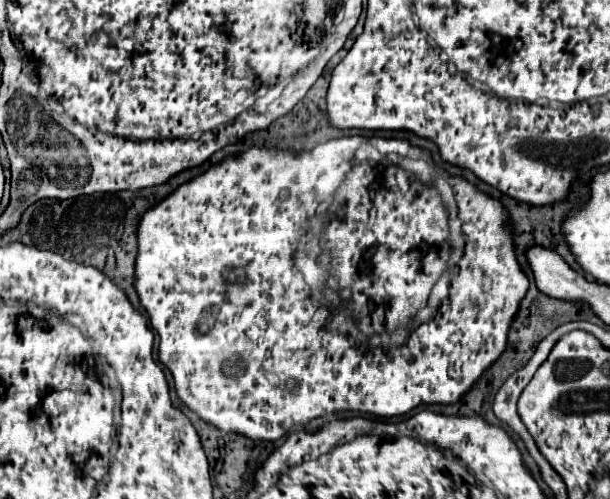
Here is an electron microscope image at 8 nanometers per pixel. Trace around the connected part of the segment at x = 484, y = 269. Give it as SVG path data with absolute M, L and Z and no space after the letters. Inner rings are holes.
M358 135L329 139L327 143L319 143L319 145L315 145L309 151L293 151L293 149L283 149L283 147L249 147L245 153L231 155L231 157L223 159L221 163L211 165L205 173L193 177L191 181L181 183L165 199L161 199L155 205L151 205L151 209L147 209L145 215L139 219L139 227L137 227L137 259L135 259L133 287L135 287L137 295L139 295L139 301L141 301L143 309L149 313L151 327L159 333L159 339L161 339L159 341L159 361L169 367L169 371L171 371L171 375L175 379L177 397L199 419L203 419L205 423L213 425L221 433L237 433L237 435L243 435L243 437L253 439L253 441L277 441L293 425L305 427L315 417L331 415L331 413L337 413L337 411L359 411L359 413L373 413L377 417L399 417L399 415L405 415L407 411L415 409L421 403L425 403L425 405L453 405L479 381L479 377L491 367L491 363L495 363L495 359L499 359L499 355L505 351L505 347L507 347L507 335L509 335L511 323L515 319L515 311L519 309L519 299L523 299L523 295L527 295L529 279L527 279L527 275L525 275L525 271L523 271L521 265L515 263L515 269L513 269L513 257L511 255L515 255L515 245L511 243L511 237L509 237L511 231L507 231L507 227L509 227L509 213L507 213L505 205L499 199L495 199L495 197L487 195L487 193L479 191L471 181L467 181L465 177L459 177L459 175L453 177L453 191L455 191L455 199L457 199L458 216L463 221L465 259L459 263L459 275L451 281L451 293L443 301L441 313L435 315L435 319L429 325L421 325L409 337L409 341L407 341L407 345L403 349L393 347L391 351L371 351L371 353L365 353L365 343L359 347L354 344L354 341L341 337L337 331L333 331L333 333L323 333L321 331L323 321L325 321L325 313L311 301L311 293L309 293L307 283L293 269L291 255L293 255L297 237L301 237L303 243L310 243L310 245L305 245L307 253L317 261L317 265L321 269L327 269L327 273L329 273L327 287L331 287L335 291L337 299L341 301L343 313L357 325L357 329L361 333L395 333L399 327L407 329L409 321L415 319L415 315L421 309L427 307L429 293L431 293L433 285L451 267L451 259L449 257L451 257L451 253L455 249L451 247L451 227L449 227L449 209L447 209L447 205L443 203L443 199L441 199L441 195L437 193L435 187L429 187L427 193L423 189L423 193L419 193L415 197L411 195L411 183L417 181L417 177L413 174L423 174L424 171L431 173L432 171L429 151L412 146L407 140L402 139L387 139L385 143L387 149L381 149L380 137L375 139L374 142L373 137L371 137L369 141L381 154L369 143L358 149L360 144L360 142L358 143ZM389 154L400 154L402 157L422 158L425 160L408 160L413 173L403 171L401 167L393 165L389 159L383 159L379 165L375 165L373 161L363 161L368 160L370 156L382 155L386 157ZM330 206L335 219L319 223L319 229L315 231L315 235L319 239L318 245L317 242L311 242L313 237L308 232L312 230L312 225L316 219L328 216L327 213L329 213L328 209ZM271 373L279 373L279 385L273 385L273 381L269 379L269 377L273 377Z

